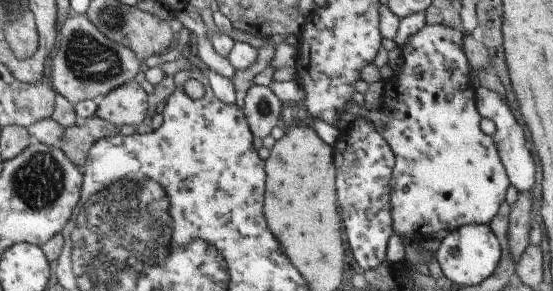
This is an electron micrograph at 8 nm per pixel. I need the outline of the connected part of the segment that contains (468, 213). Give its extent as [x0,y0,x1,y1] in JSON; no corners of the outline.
[339,23,509,240]

